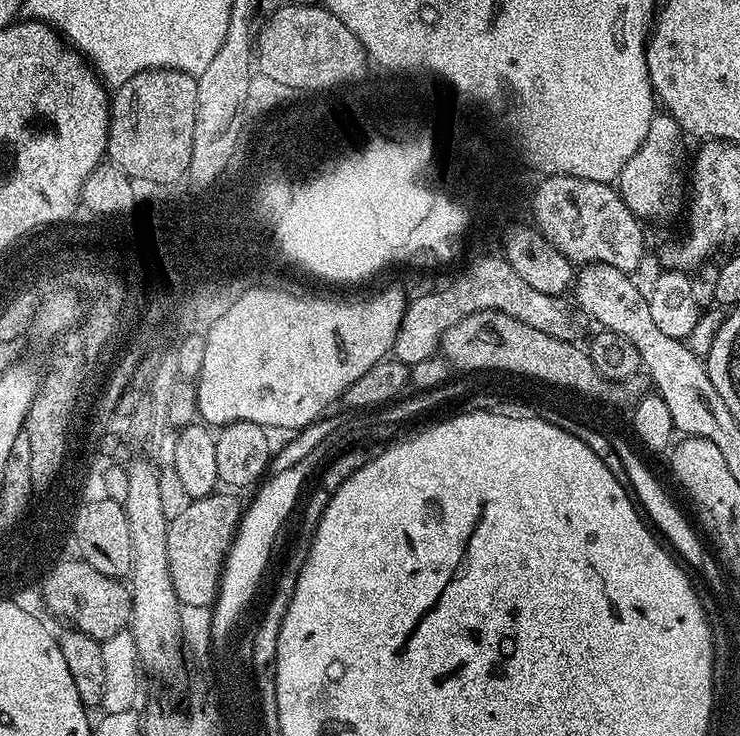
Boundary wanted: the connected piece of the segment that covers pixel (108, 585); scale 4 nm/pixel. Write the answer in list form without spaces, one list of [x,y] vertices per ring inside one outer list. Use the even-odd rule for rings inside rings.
[[[83,559],[68,560],[65,564],[60,564],[51,569],[46,578],[46,590],[42,595],[43,603],[48,604],[52,612],[57,612],[60,616],[65,616],[67,622],[73,629],[82,631],[92,639],[101,642],[114,638],[114,634],[125,631],[129,627],[132,615],[132,594],[126,587],[123,579],[115,576],[107,576],[98,570],[94,570],[90,565],[84,563]]]

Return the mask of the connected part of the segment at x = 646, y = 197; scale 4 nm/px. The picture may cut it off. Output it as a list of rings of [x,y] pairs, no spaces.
[[[668,113],[653,115],[646,142],[638,148],[630,161],[620,171],[616,181],[620,196],[637,219],[656,218],[670,220],[683,211],[686,200],[686,176],[682,172],[682,139],[684,134]]]

